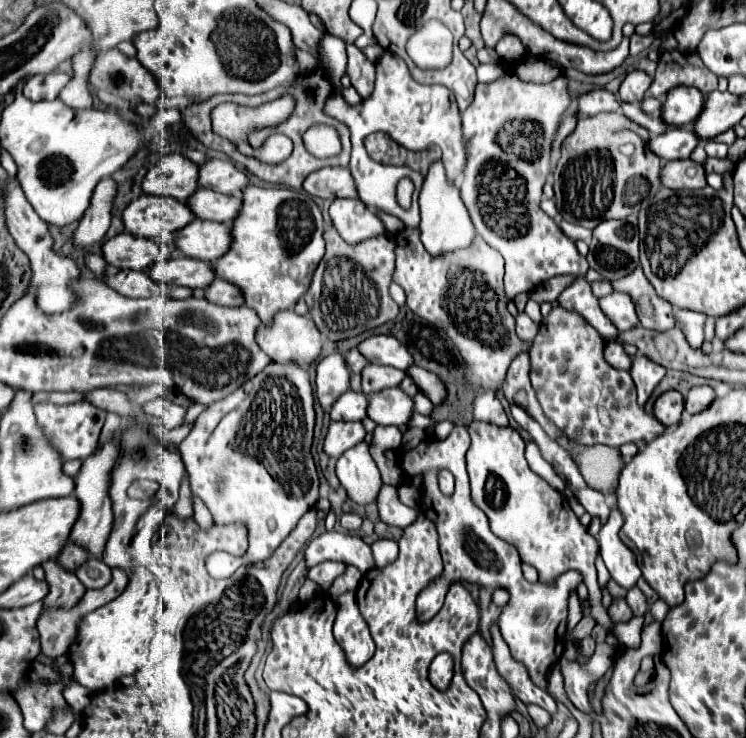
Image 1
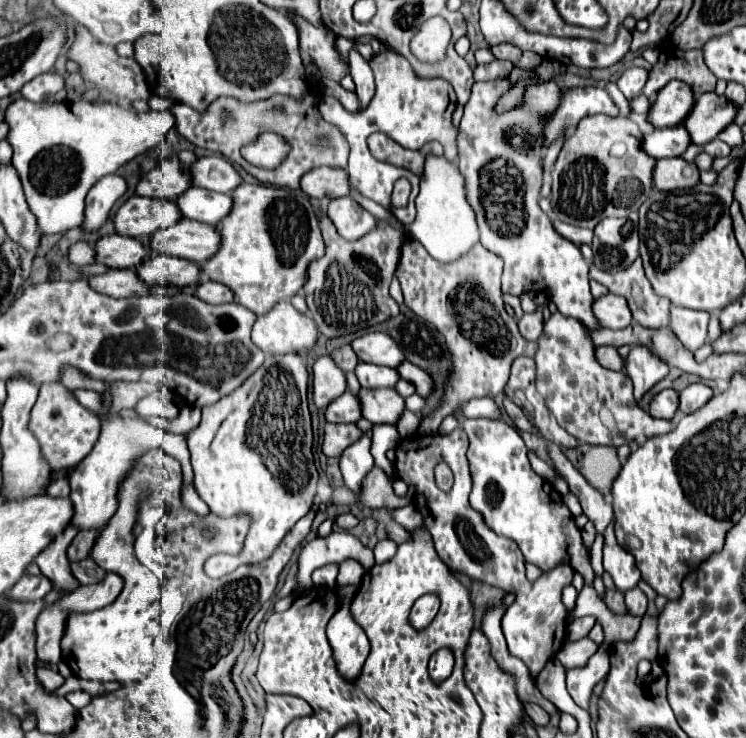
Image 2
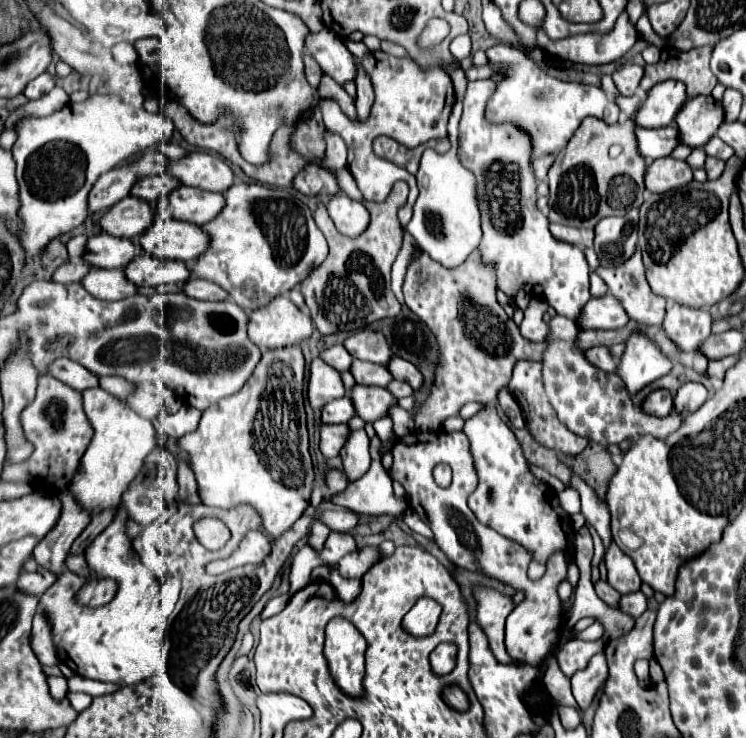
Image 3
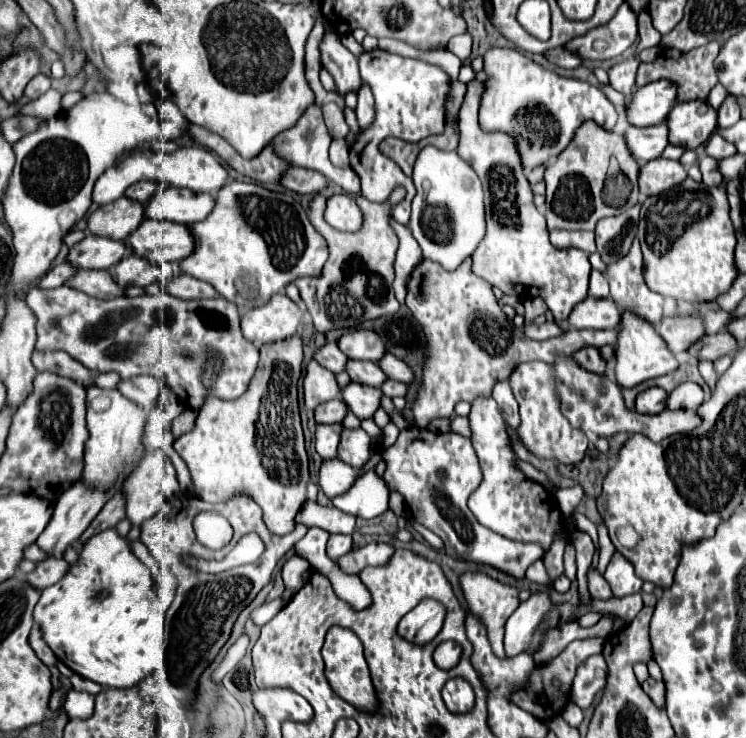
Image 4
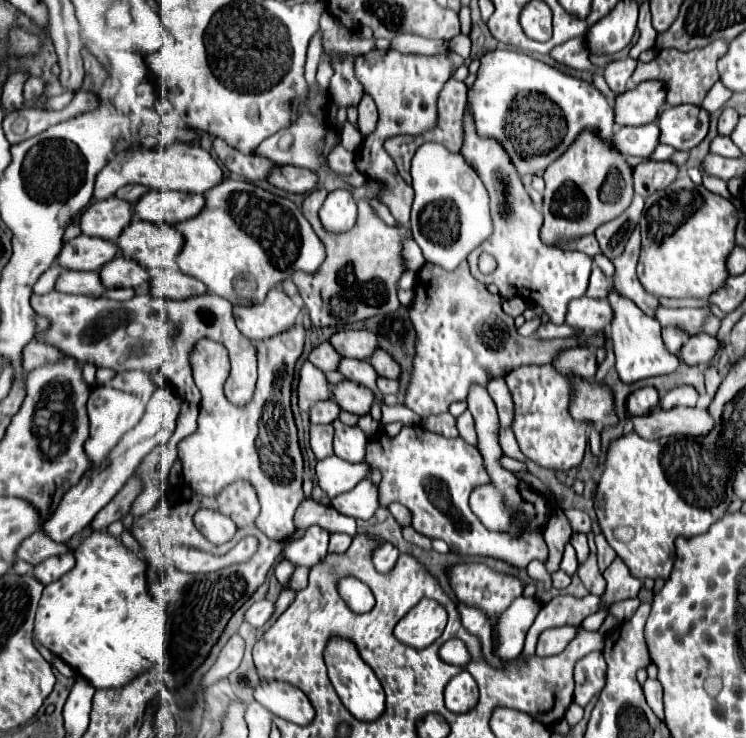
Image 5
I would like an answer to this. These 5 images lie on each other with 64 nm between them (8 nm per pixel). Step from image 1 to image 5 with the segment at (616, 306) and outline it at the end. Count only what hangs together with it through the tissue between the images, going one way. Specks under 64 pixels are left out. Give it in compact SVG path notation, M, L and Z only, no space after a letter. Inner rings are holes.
M578 298L568 304L566 310L566 324L586 332L604 330L610 324L612 310L608 300L592 300L592 298Z

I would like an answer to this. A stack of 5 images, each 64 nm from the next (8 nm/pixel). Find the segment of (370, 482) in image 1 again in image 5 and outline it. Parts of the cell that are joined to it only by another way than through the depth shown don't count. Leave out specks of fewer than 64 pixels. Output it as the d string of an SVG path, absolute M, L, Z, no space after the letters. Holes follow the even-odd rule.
M340 420L334 426L334 454L346 462L362 462L366 454L366 434L358 426L346 426Z

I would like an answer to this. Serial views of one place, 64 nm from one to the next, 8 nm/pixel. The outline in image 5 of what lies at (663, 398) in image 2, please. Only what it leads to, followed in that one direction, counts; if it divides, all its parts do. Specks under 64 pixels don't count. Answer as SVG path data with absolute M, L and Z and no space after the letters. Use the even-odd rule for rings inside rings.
M640 388L640 390L634 390L632 394L628 394L626 408L628 408L630 416L646 416L658 406L658 402L660 402L660 398L654 388Z

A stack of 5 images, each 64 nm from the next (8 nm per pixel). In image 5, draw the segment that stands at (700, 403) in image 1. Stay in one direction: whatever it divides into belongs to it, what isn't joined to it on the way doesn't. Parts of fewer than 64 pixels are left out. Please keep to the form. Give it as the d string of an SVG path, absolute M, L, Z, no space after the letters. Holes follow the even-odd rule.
M680 386L680 388L666 392L660 398L660 408L670 410L670 408L676 408L676 406L696 406L696 400L698 400L698 394L692 386Z

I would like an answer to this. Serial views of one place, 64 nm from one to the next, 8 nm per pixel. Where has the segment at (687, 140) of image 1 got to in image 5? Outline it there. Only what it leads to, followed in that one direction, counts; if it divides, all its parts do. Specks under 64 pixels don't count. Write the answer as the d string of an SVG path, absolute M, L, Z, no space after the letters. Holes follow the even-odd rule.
M654 122L642 126L624 126L614 132L614 136L610 138L610 146L616 152L628 156L648 158L658 146L658 126Z

